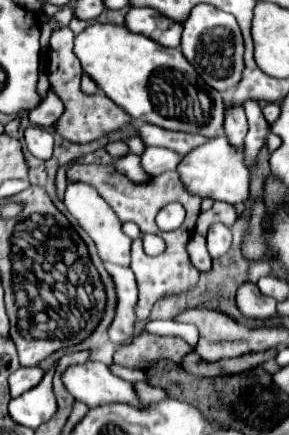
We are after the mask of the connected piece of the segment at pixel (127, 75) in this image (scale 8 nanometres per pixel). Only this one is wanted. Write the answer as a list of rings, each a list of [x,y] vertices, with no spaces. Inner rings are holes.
[[[92,24],[84,34],[76,36],[74,54],[80,58],[84,72],[132,118],[166,130],[200,132],[208,138],[218,136],[224,122],[222,96],[204,84],[180,50],[132,34],[126,26]]]

